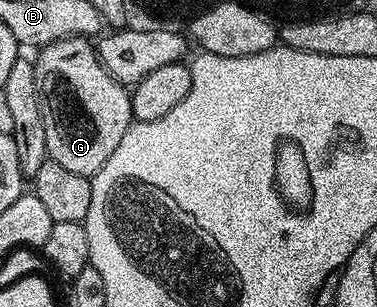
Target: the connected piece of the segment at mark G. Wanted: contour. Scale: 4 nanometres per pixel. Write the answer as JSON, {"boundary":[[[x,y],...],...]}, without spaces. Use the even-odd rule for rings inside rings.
{"boundary":[[[73,36],[47,44],[37,53],[34,69],[36,86],[42,99],[47,157],[60,162],[60,166],[73,170],[76,174],[92,178],[100,170],[100,166],[104,166],[104,162],[112,158],[112,150],[120,146],[120,138],[124,138],[134,120],[134,111],[130,105],[131,89],[112,78],[108,70],[104,70],[98,60],[97,47],[84,36]]]}

